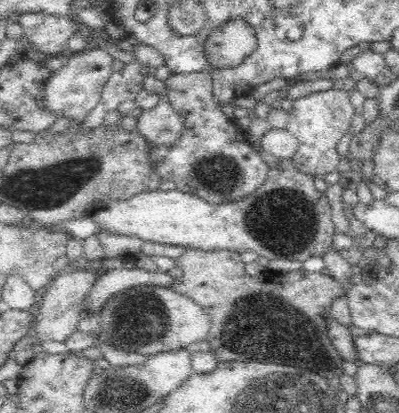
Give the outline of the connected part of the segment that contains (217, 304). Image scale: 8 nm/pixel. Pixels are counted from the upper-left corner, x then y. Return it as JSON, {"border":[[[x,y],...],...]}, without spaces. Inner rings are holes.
{"border":[[[186,247],[184,254],[181,258],[175,261],[175,267],[182,270],[182,278],[175,278],[174,284],[170,287],[174,292],[183,294],[188,298],[191,298],[205,313],[210,317],[211,327],[205,338],[208,342],[210,351],[215,356],[218,362],[272,362],[276,364],[282,364],[286,366],[294,366],[299,369],[308,369],[310,372],[320,375],[322,378],[339,378],[342,376],[344,369],[342,369],[342,362],[344,359],[338,354],[338,351],[334,350],[334,345],[327,333],[328,318],[332,317],[330,313],[330,305],[335,298],[343,296],[342,287],[340,284],[330,276],[326,271],[323,272],[308,272],[304,268],[288,272],[287,274],[273,274],[266,272],[262,277],[256,276],[251,278],[245,272],[245,264],[240,258],[240,253],[229,250],[198,250],[195,248]]]}

